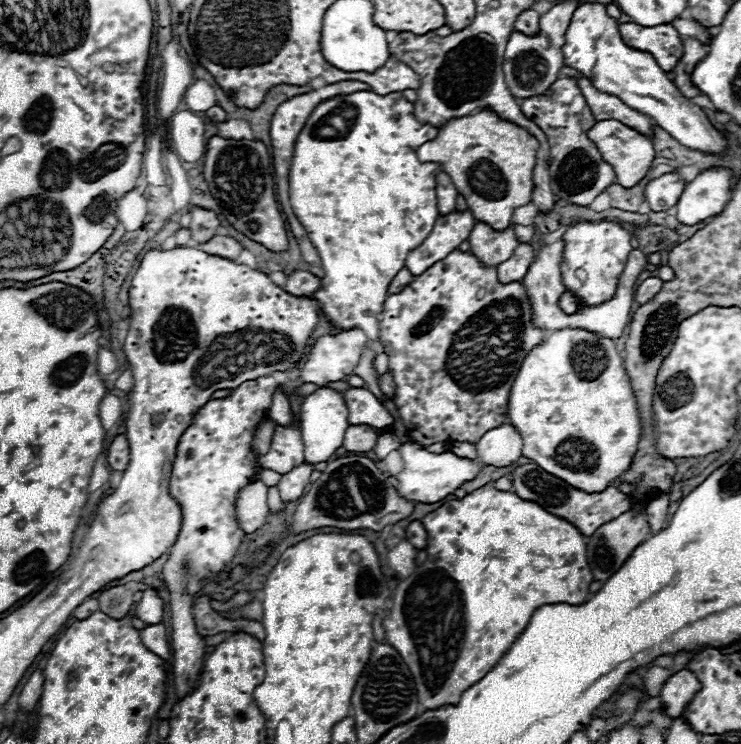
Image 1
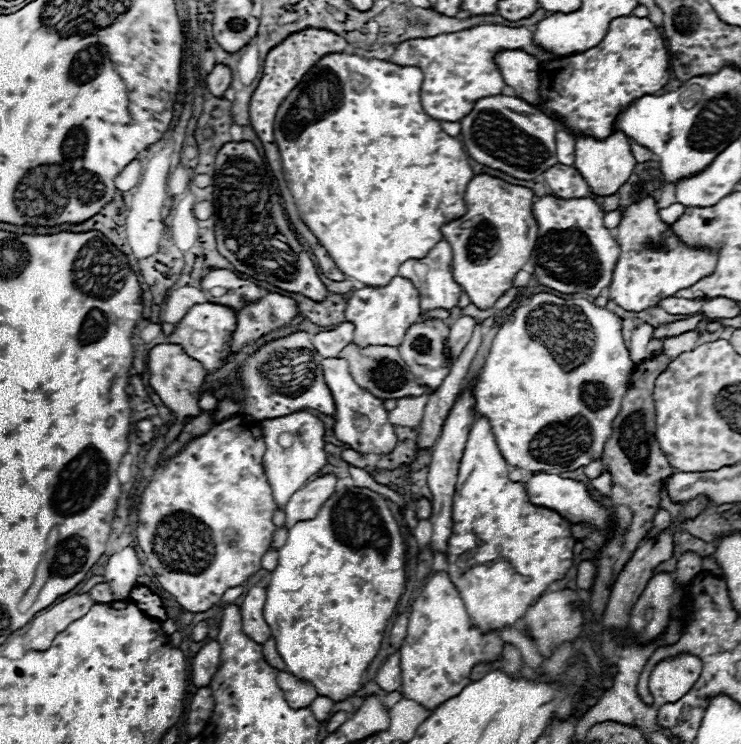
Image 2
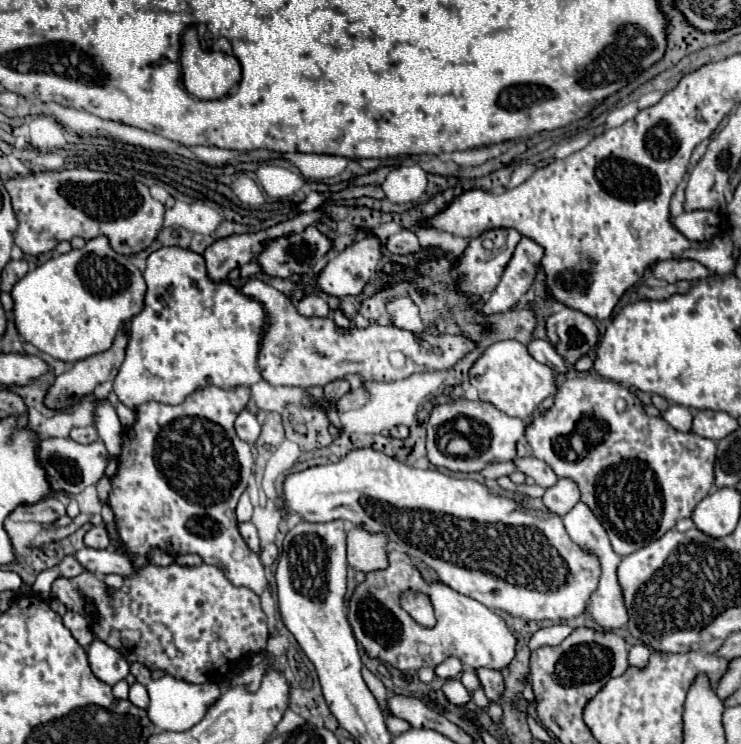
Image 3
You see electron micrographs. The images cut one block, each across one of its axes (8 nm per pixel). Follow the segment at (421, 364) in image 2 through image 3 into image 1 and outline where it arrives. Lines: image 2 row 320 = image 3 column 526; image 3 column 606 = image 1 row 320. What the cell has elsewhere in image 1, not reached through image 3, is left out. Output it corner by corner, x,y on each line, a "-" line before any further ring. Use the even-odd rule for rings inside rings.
462,250
450,252
446,258
438,260
426,272
416,276
416,280
410,282
402,292
388,294
388,298
384,302
384,310
382,310
382,320
380,320
380,340
386,348
390,348
386,352
390,356
390,370
394,374
394,384
396,384
394,404
396,404
396,412
400,414
400,420
404,422
406,428
410,428
410,432
408,432
410,438
416,442
424,442
424,446
430,446
426,440
430,440
434,444
434,442
446,442
448,438
458,440
458,442
476,444
476,440
480,440
480,436
484,436
484,432
488,432
494,426
500,426
508,418
510,388
514,384
514,378
516,378
522,362
524,362
524,356
528,356
528,352
536,344
544,342
544,336
546,336
546,330
536,328
532,322
532,304
528,300
524,284
522,282
500,284
496,266
484,266
472,252
462,252

